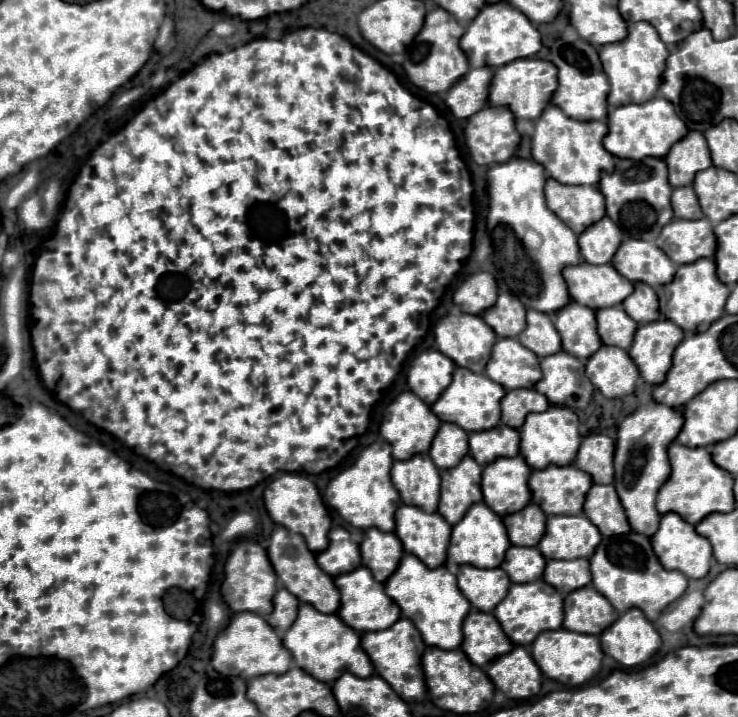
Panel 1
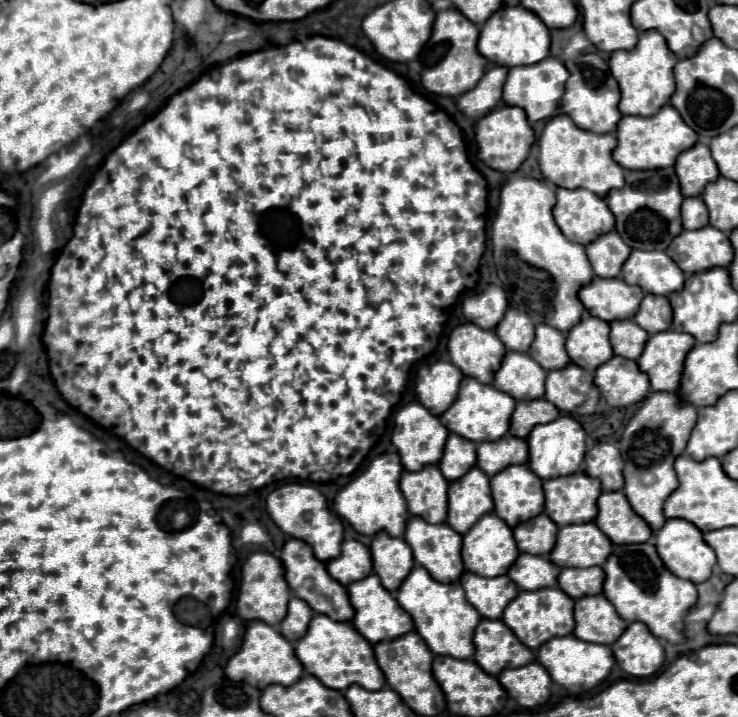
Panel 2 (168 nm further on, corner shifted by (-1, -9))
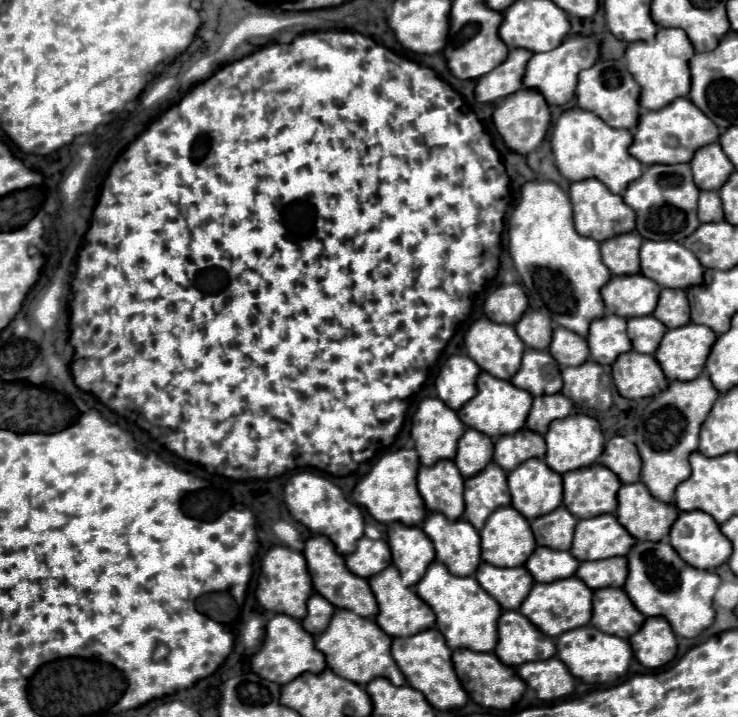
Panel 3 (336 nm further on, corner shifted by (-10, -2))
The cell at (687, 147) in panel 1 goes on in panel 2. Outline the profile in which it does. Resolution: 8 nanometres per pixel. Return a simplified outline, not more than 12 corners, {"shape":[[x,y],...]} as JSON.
{"shape":[[702,143],[682,151],[674,169],[684,197],[702,195],[720,175]]}

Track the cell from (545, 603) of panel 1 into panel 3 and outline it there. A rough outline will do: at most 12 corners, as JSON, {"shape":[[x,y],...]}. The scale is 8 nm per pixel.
{"shape":[[577,576],[533,584],[519,612],[545,636],[589,624]]}

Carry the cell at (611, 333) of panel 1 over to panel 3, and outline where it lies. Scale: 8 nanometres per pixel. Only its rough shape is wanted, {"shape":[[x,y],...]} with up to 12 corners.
{"shape":[[653,316],[627,320],[633,350],[655,352],[667,328]]}

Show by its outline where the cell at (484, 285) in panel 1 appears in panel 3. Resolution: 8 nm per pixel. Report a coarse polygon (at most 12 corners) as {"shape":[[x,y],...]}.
{"shape":[[503,284],[483,304],[489,320],[515,324],[527,308],[519,284]]}

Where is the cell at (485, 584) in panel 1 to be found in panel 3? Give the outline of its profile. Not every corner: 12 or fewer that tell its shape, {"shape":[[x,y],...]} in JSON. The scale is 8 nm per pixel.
{"shape":[[483,562],[477,582],[503,610],[517,610],[533,586],[527,568]]}

